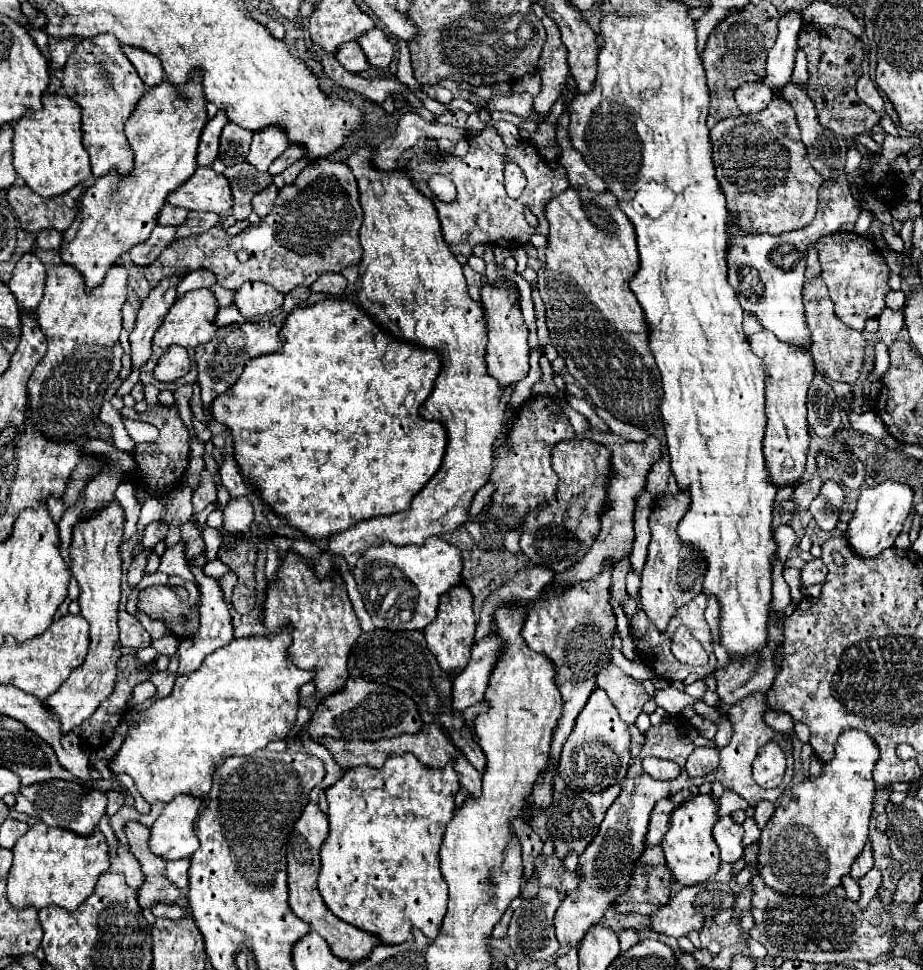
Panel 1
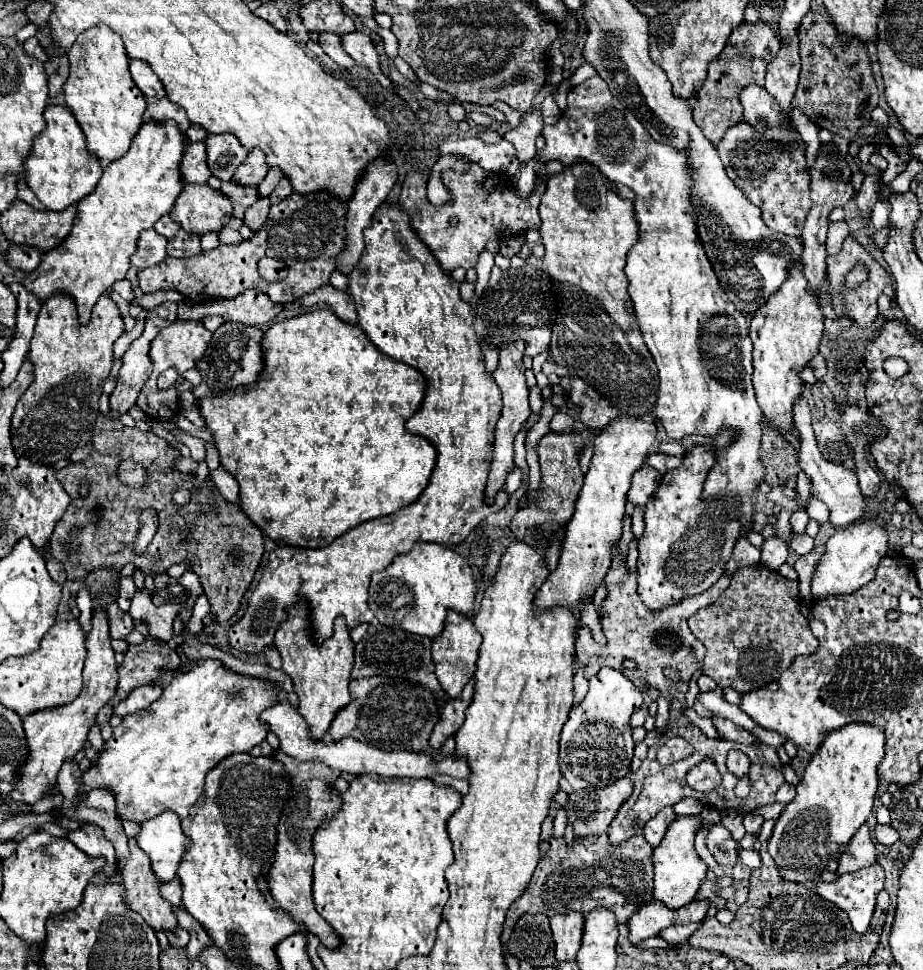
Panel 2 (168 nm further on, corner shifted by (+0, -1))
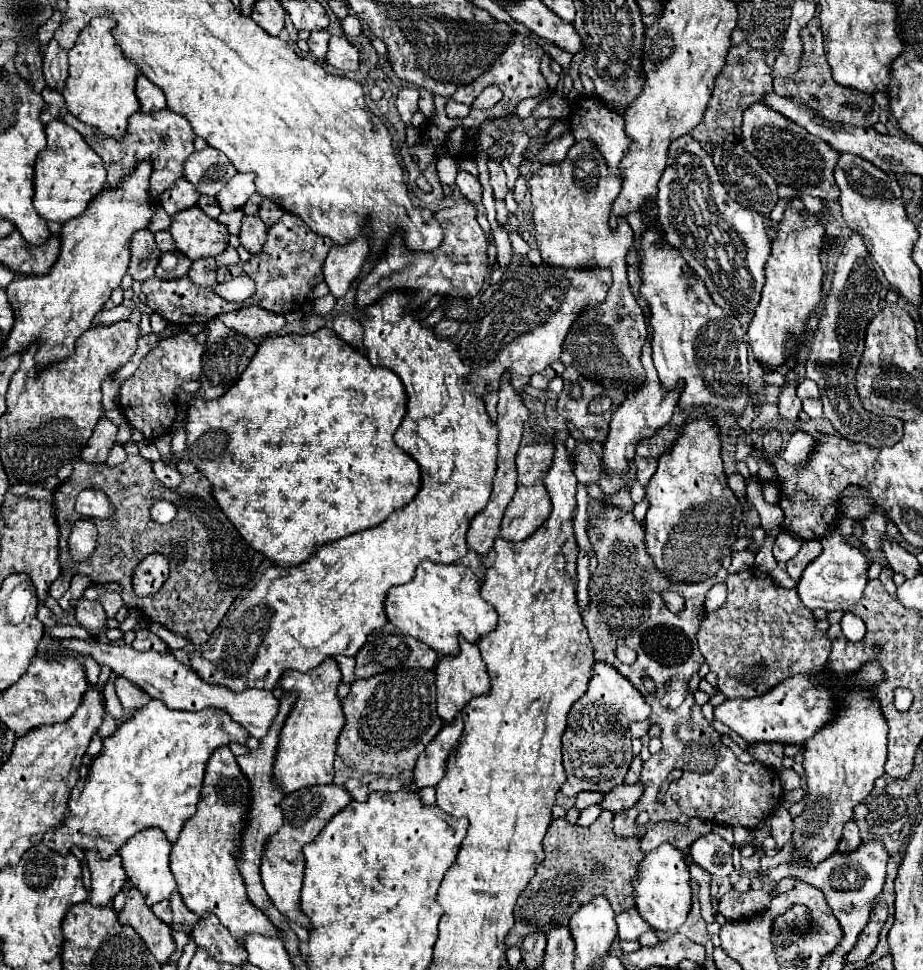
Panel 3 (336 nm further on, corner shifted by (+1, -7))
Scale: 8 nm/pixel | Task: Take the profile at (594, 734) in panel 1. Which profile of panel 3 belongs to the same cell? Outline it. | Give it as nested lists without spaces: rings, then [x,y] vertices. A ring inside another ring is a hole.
[[[595,663],[587,693],[573,703],[567,717],[567,729],[563,733],[563,767],[567,781],[561,793],[567,797],[575,797],[581,791],[609,793],[615,785],[623,783],[633,759],[629,723],[645,721],[649,715],[649,703],[617,669]]]

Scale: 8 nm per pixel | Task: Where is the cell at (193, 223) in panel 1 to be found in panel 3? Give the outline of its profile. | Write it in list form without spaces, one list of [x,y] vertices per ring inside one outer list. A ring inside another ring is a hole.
[[[171,251],[171,253],[163,253],[161,255],[161,263],[155,269],[155,275],[159,279],[177,279],[189,273],[191,267],[191,259],[185,259],[183,255],[179,255],[179,251]]]

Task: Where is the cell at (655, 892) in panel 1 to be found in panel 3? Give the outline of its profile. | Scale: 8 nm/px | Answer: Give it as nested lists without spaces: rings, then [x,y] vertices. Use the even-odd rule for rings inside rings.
[[[603,811],[597,821],[587,827],[571,825],[563,817],[549,825],[543,839],[545,859],[515,903],[515,925],[505,937],[507,947],[519,947],[529,933],[547,933],[553,927],[567,925],[571,915],[597,895],[607,897],[615,913],[635,907],[633,879],[645,853],[639,847],[639,839],[617,837],[611,829],[613,815],[609,811]]]

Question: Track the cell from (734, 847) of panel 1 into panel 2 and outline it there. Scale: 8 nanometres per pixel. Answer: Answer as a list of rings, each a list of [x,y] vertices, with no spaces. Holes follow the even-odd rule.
[[[712,825],[706,835],[706,847],[720,865],[736,865],[738,851],[736,841],[730,837],[730,831],[724,825]]]

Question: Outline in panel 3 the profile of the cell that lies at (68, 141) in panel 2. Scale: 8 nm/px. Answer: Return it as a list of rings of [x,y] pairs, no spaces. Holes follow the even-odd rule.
[[[55,119],[47,123],[45,133],[47,133],[47,147],[37,155],[35,161],[33,205],[43,219],[65,223],[81,215],[89,205],[89,201],[99,191],[103,191],[103,187],[107,185],[105,167],[99,155],[87,145],[83,135],[73,127],[69,127],[65,121]]]

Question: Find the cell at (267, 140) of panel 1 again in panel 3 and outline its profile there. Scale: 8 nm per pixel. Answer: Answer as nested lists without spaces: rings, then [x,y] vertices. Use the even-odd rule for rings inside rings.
[[[237,173],[217,195],[217,203],[223,211],[243,207],[243,203],[255,193],[255,173]]]

